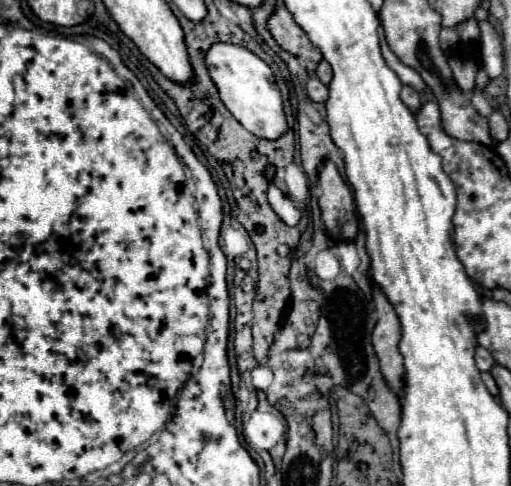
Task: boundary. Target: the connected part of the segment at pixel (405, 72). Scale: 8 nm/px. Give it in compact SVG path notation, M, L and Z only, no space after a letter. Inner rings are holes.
M378 27L378 37L380 37L380 47L382 47L382 55L384 55L384 59L386 59L386 63L388 63L388 67L400 77L400 81L404 83L404 85L410 85L410 87L414 87L416 91L422 91L422 89L426 89L426 83L422 81L422 77L420 77L420 73L418 71L414 71L412 67L408 67L408 65L404 65L392 51L390 51L390 47L388 47L388 43L386 43L386 37L384 37L384 29L382 27Z

